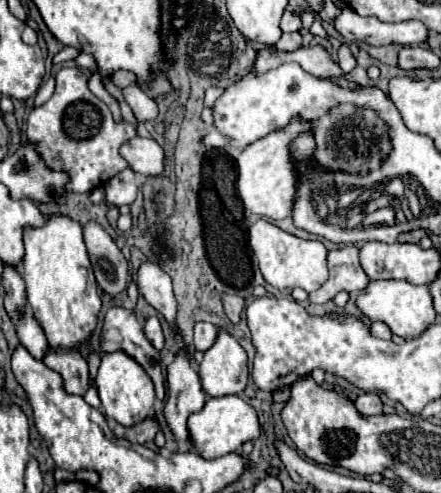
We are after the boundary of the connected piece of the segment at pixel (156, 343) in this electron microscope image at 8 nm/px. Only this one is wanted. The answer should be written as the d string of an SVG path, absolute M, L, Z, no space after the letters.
M149 317L149 319L145 321L143 329L145 329L145 337L151 341L151 345L153 345L157 351L161 351L163 345L165 345L165 341L163 341L163 333L161 333L161 323L159 323L159 319L157 319L157 317Z

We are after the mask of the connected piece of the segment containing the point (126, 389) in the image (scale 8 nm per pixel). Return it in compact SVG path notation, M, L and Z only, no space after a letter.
M123 351L101 355L101 367L99 367L99 375L95 383L97 383L103 413L109 419L115 419L117 423L129 427L153 415L153 403L155 403L153 383L149 375L143 371L143 367L139 367L139 363L135 363L135 359L131 359L129 355L123 355Z

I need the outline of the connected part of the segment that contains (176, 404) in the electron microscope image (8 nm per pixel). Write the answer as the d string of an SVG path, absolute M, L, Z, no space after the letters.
M175 355L167 365L169 397L165 403L165 419L177 441L187 441L187 417L205 405L207 393L199 383L199 373L191 367L189 359Z

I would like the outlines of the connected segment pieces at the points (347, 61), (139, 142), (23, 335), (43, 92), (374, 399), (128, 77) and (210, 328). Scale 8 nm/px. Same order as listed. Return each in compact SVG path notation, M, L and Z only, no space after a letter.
M343 43L343 45L339 47L339 51L337 51L337 63L339 63L339 67L341 67L345 73L355 67L355 57L353 57L349 45Z
M135 137L135 139L127 141L121 147L121 155L127 159L129 167L135 173L141 173L145 177L161 175L163 169L165 169L165 165L163 165L163 161L165 161L163 147L153 139Z
M23 313L17 321L17 335L19 335L19 341L21 345L31 353L35 355L35 359L43 359L43 355L47 355L47 337L41 329L41 325L35 321L35 317L31 313Z
M50 77L46 82L44 82L37 93L34 96L35 107L43 105L47 102L54 93L55 89L55 79L54 77Z
M361 393L355 399L355 407L363 415L379 415L383 411L383 403L381 403L381 397L377 393Z
M119 71L119 73L113 73L111 77L113 77L111 81L113 81L119 89L125 89L125 87L129 87L129 85L133 85L133 83L137 81L135 75L129 73L129 71Z
M197 321L197 323L195 323L195 333L193 333L193 337L195 337L195 349L197 349L197 351L207 351L207 349L213 345L215 337L217 337L217 329L215 329L213 323Z

